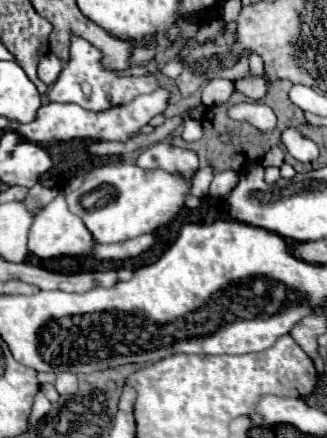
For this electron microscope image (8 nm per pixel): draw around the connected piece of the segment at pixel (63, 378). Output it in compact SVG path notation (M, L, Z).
M61 372L57 374L55 388L59 394L75 394L77 392L77 376L71 372Z

